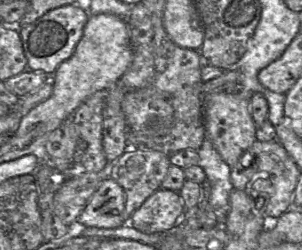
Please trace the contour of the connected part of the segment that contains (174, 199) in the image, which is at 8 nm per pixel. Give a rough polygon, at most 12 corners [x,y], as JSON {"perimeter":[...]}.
{"perimeter":[[160,187],[128,222],[143,233],[162,233],[183,210],[179,192]]}

